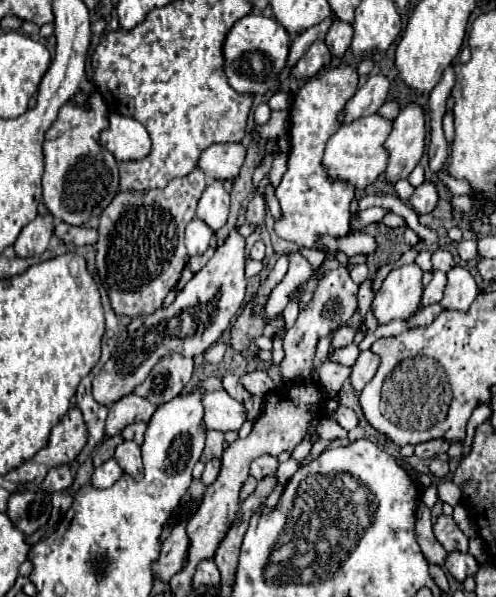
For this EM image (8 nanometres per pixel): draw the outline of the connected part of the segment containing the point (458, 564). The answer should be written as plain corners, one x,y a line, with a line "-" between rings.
451,551
451,553
447,553
447,557
445,557
445,569
447,569
457,581
465,581
465,577
477,573
479,563
477,563
475,557
469,555
469,553

